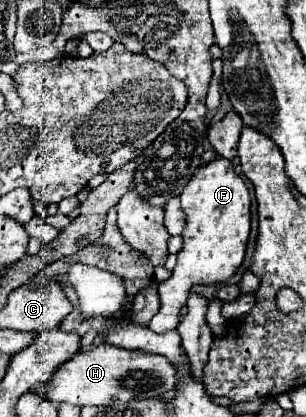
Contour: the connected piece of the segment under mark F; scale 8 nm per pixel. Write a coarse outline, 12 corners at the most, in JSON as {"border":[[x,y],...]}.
{"border":[[232,161],[180,195],[184,247],[150,329],[176,327],[188,293],[240,269],[250,193]]}

